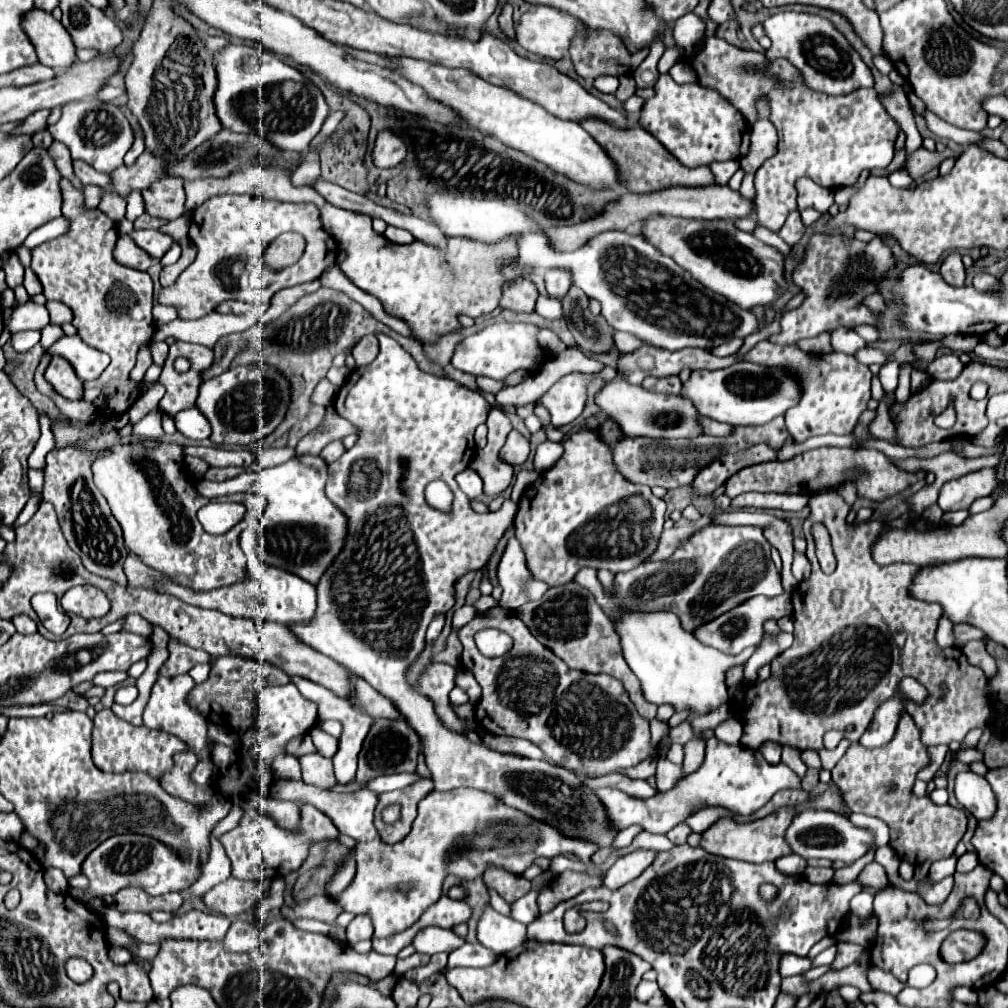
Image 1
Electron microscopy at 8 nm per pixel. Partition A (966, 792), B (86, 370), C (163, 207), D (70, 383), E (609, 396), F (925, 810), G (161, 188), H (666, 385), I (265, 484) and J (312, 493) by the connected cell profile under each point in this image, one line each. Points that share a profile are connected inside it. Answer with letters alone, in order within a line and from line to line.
A
B
C G
D
E
F
H
I J

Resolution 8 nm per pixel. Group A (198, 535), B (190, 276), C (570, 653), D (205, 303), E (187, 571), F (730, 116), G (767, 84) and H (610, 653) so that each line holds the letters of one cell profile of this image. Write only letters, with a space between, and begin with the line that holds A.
A E
B D
C H
F
G

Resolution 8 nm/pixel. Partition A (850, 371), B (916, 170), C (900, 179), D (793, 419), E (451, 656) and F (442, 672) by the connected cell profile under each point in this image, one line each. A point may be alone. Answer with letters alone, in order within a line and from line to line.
A D
B
C
E
F

